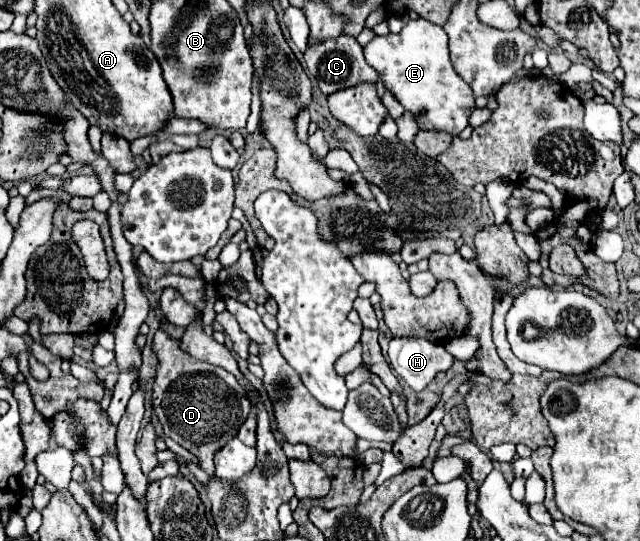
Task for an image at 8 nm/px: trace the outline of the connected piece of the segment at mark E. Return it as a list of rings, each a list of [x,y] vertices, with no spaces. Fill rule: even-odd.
[[[415,18],[409,20],[399,34],[377,36],[365,46],[365,60],[379,72],[387,90],[395,94],[407,112],[413,112],[421,130],[443,130],[459,134],[475,110],[475,94],[471,86],[453,70],[449,62],[447,34],[441,26]]]

